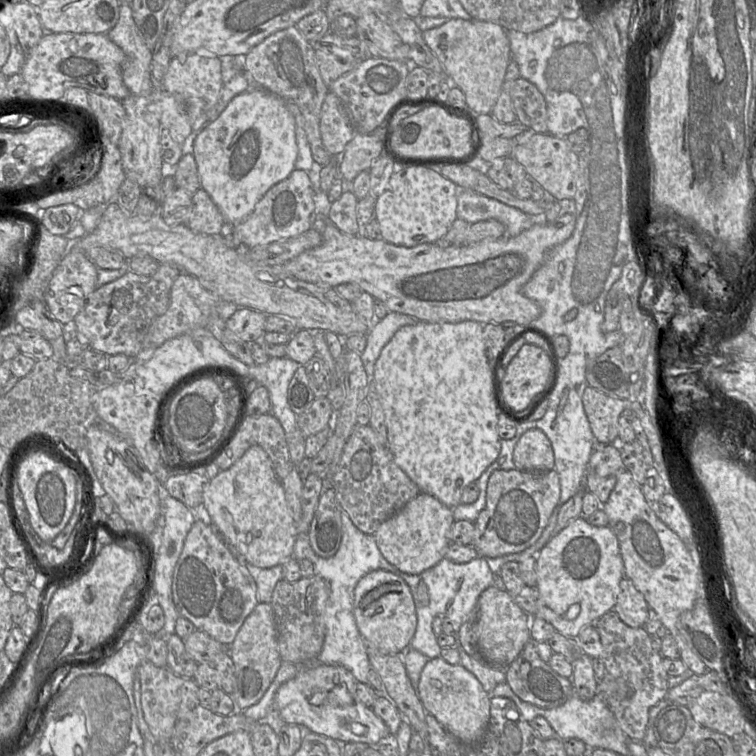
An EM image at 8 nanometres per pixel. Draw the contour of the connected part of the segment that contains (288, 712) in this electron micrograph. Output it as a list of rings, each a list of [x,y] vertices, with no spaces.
[[[320,665],[281,685],[274,698],[274,710],[286,724],[304,725],[311,732],[332,738],[340,744],[359,742],[377,746],[390,732],[373,710],[359,700],[356,683],[348,669]]]

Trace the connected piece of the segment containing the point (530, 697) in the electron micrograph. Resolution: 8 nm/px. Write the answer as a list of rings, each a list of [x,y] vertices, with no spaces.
[[[530,640],[518,657],[505,669],[506,683],[522,701],[543,709],[556,708],[574,695],[574,688],[571,679],[560,676],[541,660],[536,649],[537,643]]]

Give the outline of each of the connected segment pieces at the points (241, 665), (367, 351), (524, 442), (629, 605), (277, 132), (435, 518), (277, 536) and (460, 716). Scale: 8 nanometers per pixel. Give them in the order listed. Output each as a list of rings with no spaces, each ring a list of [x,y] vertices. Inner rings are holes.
[[[258,602],[228,647],[228,653],[234,663],[236,677],[236,689],[230,696],[235,703],[235,712],[243,712],[260,701],[282,664],[278,652],[274,611],[270,603]]]
[[[388,312],[380,321],[374,321],[366,334],[366,347],[360,355],[368,377],[368,383],[374,380],[375,363],[383,347],[401,327],[416,322],[418,320],[412,316],[398,312]]]
[[[540,429],[522,434],[513,452],[515,468],[527,472],[548,472],[554,469],[554,452],[550,440]]]
[[[624,577],[619,585],[618,597],[613,609],[621,621],[632,628],[644,627],[649,606],[633,582]]]
[[[251,88],[235,96],[220,115],[196,134],[192,154],[200,187],[216,204],[227,226],[244,220],[271,187],[295,170],[295,119],[286,103],[262,88]]]
[[[420,492],[400,511],[385,520],[373,536],[381,554],[391,565],[403,573],[419,575],[445,558],[446,551],[450,545],[448,533],[454,521],[453,509],[448,508],[432,495]]]
[[[261,446],[249,447],[231,467],[210,479],[204,487],[202,504],[215,531],[244,556],[253,570],[284,565],[293,557],[299,534],[297,524],[290,514],[284,488]]]
[[[436,657],[429,659],[429,661],[425,664],[423,667],[420,678],[419,678],[419,683],[417,687],[417,695],[425,709],[425,711],[431,715],[433,715],[437,721],[455,738],[457,738],[460,742],[463,744],[467,745],[475,745],[479,744],[481,740],[484,737],[484,734],[486,732],[488,723],[489,723],[489,718],[490,718],[490,695],[483,689],[481,683],[478,681],[478,679],[471,673],[469,672],[465,667],[463,667],[460,664],[457,665],[451,665],[448,662],[446,662],[443,658]]]

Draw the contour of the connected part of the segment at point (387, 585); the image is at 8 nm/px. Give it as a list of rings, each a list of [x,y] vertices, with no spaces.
[[[375,570],[363,576],[354,591],[354,616],[361,636],[368,647],[375,647],[381,654],[401,655],[410,647],[417,627],[415,603],[408,584],[399,576],[384,570]]]

